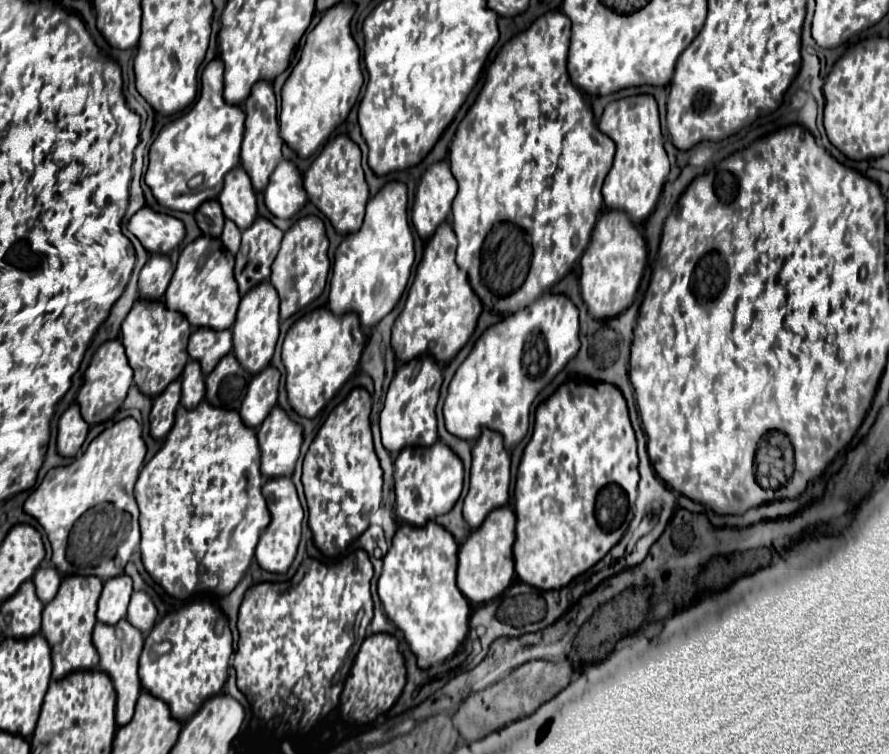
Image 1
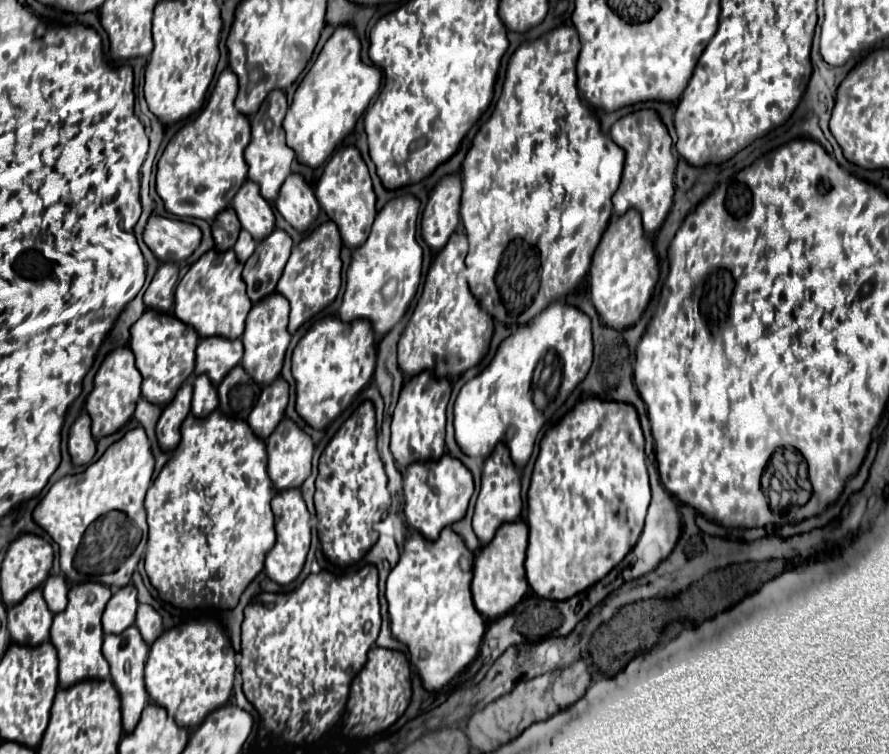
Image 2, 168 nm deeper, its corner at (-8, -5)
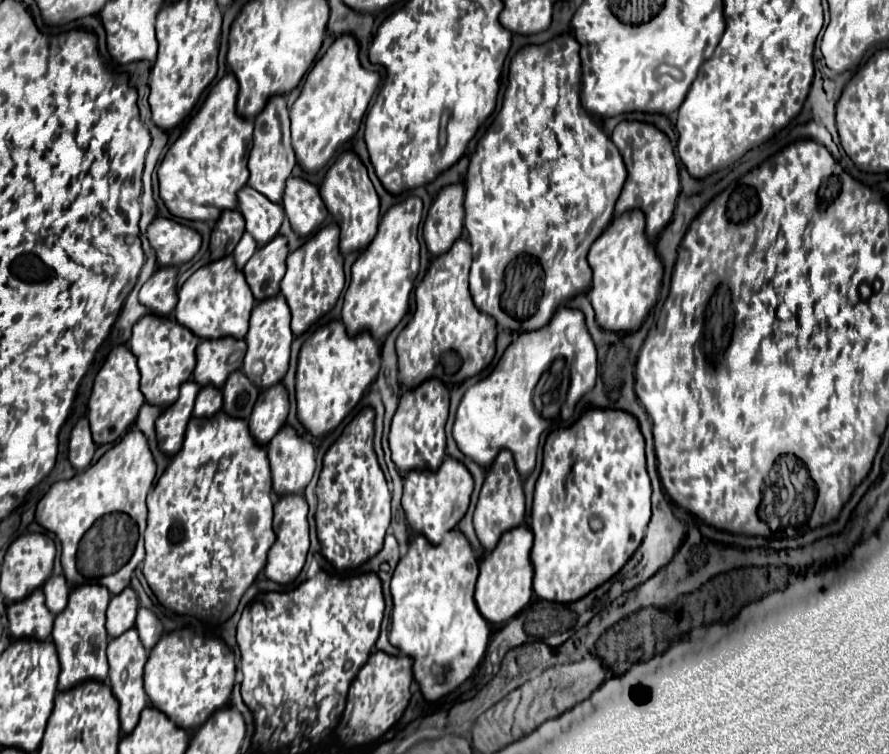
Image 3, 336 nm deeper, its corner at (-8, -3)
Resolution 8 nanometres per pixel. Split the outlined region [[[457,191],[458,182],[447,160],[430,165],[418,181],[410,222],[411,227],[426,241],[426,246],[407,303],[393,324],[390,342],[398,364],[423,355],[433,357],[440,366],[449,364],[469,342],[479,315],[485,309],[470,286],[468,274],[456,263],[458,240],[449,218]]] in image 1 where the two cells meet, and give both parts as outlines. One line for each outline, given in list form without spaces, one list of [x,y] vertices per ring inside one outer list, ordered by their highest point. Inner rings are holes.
[[[447,160],[426,168],[418,181],[410,216],[411,227],[423,240],[428,241],[437,227],[449,220],[457,191],[458,182]]]
[[[443,221],[426,241],[407,303],[393,324],[390,342],[398,364],[423,355],[433,357],[440,366],[449,364],[475,332],[479,315],[485,307],[470,286],[468,274],[456,263],[456,248],[458,240],[451,222]]]

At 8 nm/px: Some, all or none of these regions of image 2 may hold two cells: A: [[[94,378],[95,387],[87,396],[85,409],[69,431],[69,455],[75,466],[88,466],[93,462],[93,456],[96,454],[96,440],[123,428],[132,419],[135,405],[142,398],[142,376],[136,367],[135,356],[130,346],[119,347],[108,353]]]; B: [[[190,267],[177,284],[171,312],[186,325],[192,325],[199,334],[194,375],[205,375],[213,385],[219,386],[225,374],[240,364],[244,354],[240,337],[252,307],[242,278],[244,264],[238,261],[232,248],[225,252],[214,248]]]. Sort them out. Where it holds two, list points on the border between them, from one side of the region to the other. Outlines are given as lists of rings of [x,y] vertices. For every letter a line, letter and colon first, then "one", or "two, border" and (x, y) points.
A: two, border (85, 409), (91, 419), (91, 433), (95, 440)
B: two, border (200, 338), (213, 335), (225, 336), (231, 339), (239, 338)

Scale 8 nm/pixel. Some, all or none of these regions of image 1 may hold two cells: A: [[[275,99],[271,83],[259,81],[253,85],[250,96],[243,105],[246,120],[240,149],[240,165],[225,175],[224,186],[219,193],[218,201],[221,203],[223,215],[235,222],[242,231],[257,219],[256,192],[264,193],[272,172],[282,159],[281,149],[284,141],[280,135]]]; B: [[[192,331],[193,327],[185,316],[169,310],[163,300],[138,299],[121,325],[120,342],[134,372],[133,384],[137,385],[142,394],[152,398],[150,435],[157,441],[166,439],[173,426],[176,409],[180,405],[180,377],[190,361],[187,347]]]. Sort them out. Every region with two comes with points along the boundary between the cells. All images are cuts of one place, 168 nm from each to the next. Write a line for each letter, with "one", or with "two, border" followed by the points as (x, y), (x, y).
A: two, border (239, 165), (247, 174), (252, 187), (256, 191)
B: two, border (179, 379), (175, 379), (163, 391), (152, 398)

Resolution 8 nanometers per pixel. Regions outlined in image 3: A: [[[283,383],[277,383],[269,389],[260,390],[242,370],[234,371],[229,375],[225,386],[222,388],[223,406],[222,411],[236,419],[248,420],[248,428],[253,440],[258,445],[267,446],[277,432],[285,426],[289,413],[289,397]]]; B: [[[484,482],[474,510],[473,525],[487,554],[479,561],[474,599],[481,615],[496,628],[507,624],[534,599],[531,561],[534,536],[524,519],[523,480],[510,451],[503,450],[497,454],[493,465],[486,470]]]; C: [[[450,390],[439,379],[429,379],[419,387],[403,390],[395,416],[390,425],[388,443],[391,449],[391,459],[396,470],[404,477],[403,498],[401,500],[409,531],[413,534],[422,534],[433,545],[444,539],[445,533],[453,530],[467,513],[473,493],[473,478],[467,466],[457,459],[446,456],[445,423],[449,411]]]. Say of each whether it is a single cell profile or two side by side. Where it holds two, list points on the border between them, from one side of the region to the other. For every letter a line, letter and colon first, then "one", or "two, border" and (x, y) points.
A: two, border (260, 390), (252, 406), (249, 419)
B: two, border (525, 523), (510, 528), (487, 553)
C: two, border (446, 456), (435, 470), (413, 469), (403, 476)

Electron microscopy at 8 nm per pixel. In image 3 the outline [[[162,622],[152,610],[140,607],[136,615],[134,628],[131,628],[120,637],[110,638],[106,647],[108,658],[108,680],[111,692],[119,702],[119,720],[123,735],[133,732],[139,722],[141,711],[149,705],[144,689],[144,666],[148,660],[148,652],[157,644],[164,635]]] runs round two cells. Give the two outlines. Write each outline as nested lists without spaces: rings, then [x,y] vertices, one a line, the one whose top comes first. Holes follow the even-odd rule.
[[[140,607],[140,610],[138,610],[134,629],[137,629],[141,644],[143,644],[143,647],[148,652],[153,649],[159,638],[164,635],[161,623],[152,610],[145,607]]]
[[[131,628],[120,637],[110,638],[106,647],[108,658],[108,680],[111,692],[119,702],[119,720],[123,735],[133,732],[133,728],[139,722],[141,711],[149,705],[144,689],[144,666],[148,660],[148,651],[145,650],[137,629]]]

